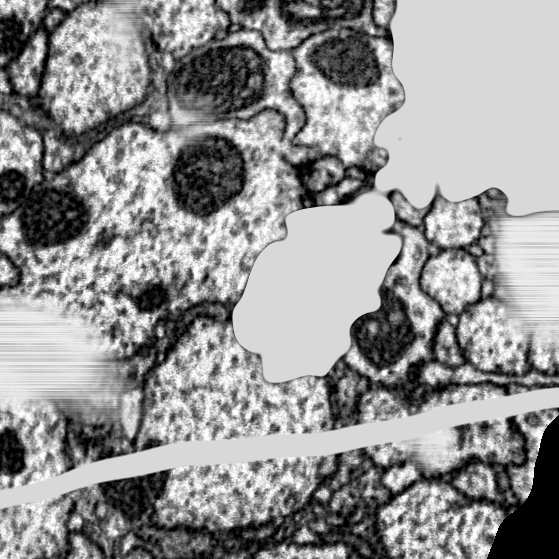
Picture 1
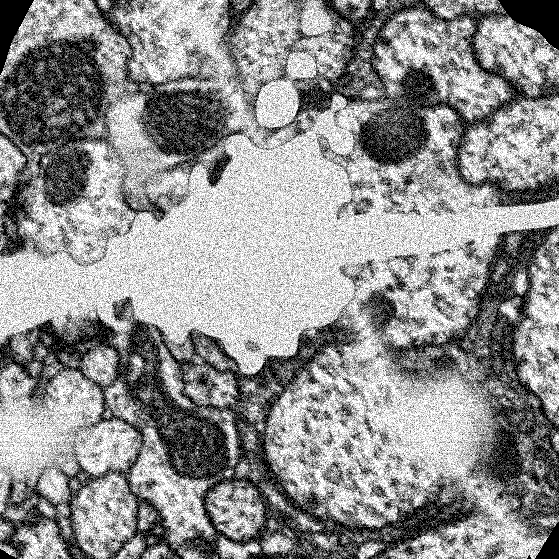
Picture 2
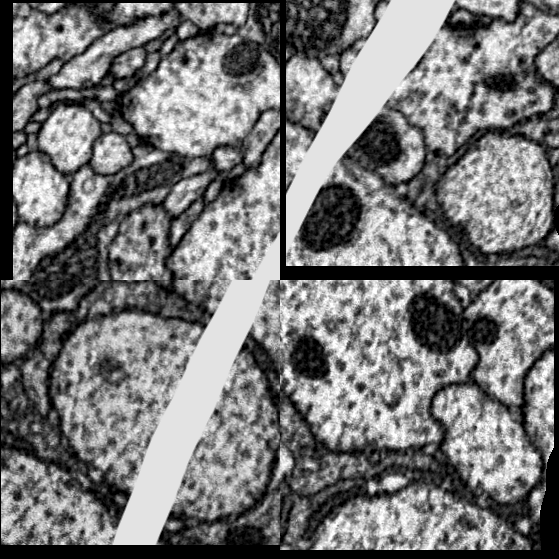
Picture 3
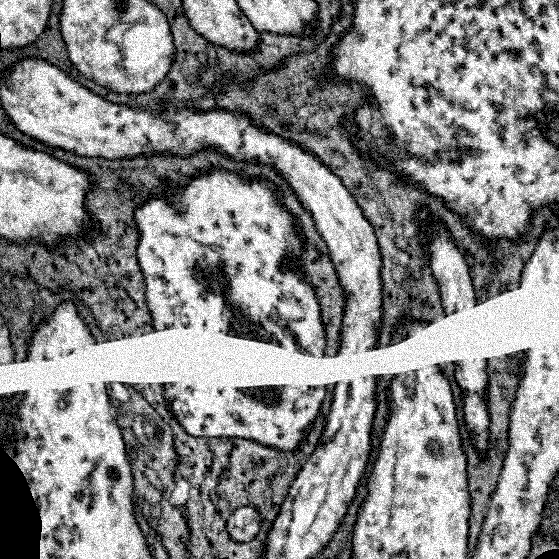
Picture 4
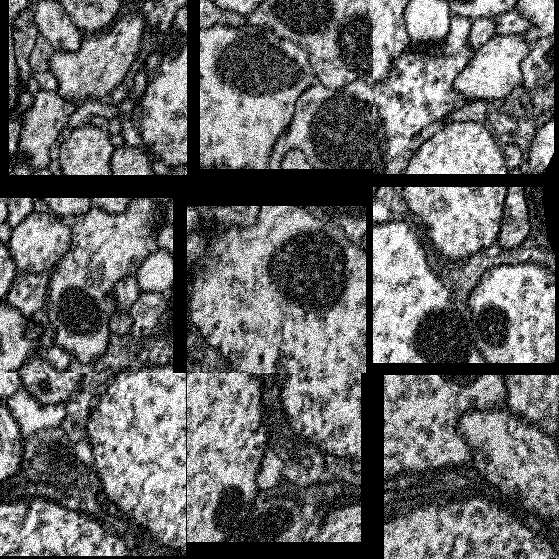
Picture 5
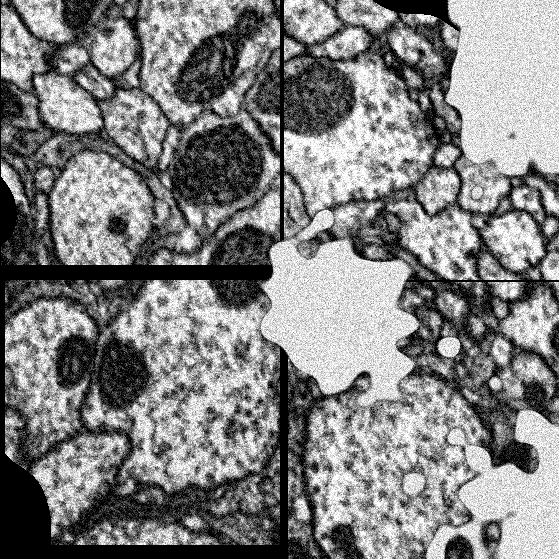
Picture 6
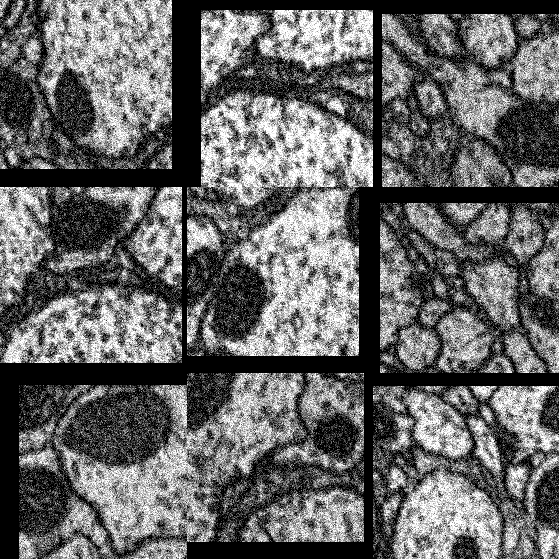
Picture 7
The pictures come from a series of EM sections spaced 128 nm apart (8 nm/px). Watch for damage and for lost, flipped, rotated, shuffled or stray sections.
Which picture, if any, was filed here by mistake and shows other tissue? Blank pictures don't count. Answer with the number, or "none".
4

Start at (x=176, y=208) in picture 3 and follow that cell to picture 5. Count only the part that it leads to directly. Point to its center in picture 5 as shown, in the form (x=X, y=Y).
(x=126, y=292)

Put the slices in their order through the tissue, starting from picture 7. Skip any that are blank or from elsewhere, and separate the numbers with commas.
7, 6, 5, 1, 2, 3

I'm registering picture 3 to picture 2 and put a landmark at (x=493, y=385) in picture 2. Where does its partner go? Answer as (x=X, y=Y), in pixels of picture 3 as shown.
(x=305, y=505)

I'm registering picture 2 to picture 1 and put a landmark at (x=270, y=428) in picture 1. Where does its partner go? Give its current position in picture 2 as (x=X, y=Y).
(x=343, y=462)

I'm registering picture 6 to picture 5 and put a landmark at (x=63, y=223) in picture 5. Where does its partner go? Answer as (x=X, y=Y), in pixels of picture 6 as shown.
(x=489, y=218)

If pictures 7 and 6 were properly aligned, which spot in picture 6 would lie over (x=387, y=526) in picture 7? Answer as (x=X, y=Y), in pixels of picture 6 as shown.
(x=38, y=214)

